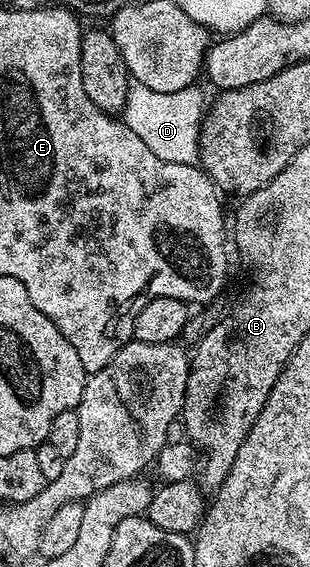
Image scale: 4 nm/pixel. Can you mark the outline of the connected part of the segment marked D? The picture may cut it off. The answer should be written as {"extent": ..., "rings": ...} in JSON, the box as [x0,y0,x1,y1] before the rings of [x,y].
{"extent":[120,82,208,164],"rings":[[[137,82],[131,83],[126,99],[126,107],[120,116],[132,134],[140,134],[144,146],[164,158],[164,162],[198,164],[198,139],[202,129],[202,118],[208,108],[208,100],[202,97],[198,86],[191,86],[175,92],[148,90],[148,86]]]}

